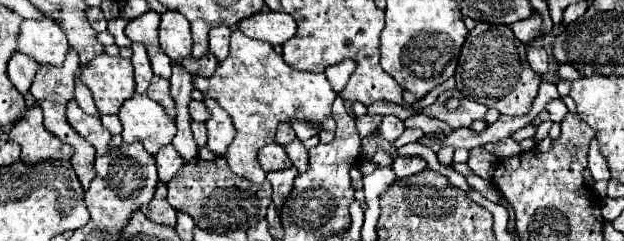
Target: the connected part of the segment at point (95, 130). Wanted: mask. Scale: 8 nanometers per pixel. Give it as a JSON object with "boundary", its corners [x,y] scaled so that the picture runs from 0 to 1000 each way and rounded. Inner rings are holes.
{"boundary":[[[115,415],[109,432],[106,490],[109,490],[109,515],[154,614],[154,639],[157,647],[167,647],[167,631],[173,631],[173,589],[176,589],[179,564],[163,523],[160,490],[151,490],[151,481],[135,473],[135,456],[122,432],[122,415]]]}

